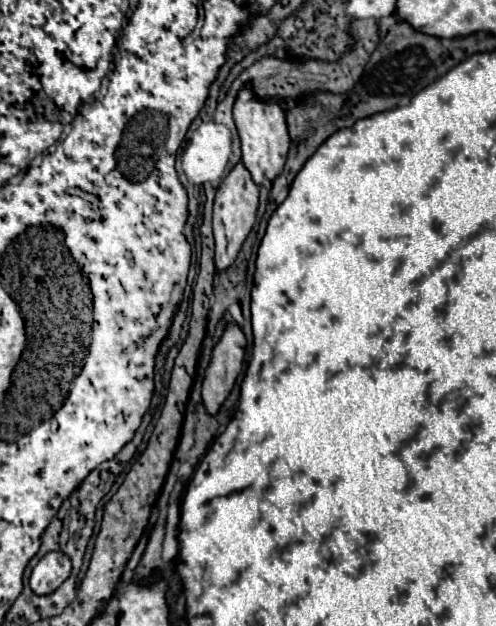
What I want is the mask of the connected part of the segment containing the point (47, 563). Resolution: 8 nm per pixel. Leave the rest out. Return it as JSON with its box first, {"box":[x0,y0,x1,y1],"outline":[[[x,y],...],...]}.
{"box":[30,552,72,596],"outline":[[[48,552],[40,562],[34,566],[30,576],[30,588],[34,594],[46,596],[60,588],[60,584],[70,576],[72,562],[62,552]]]}

